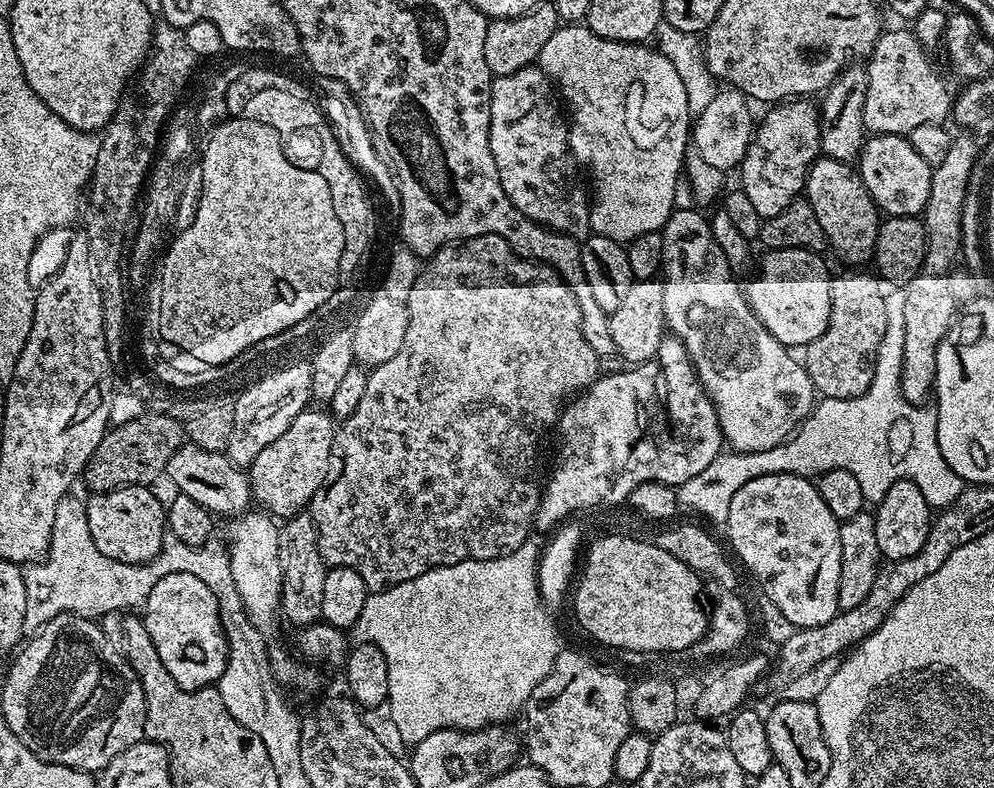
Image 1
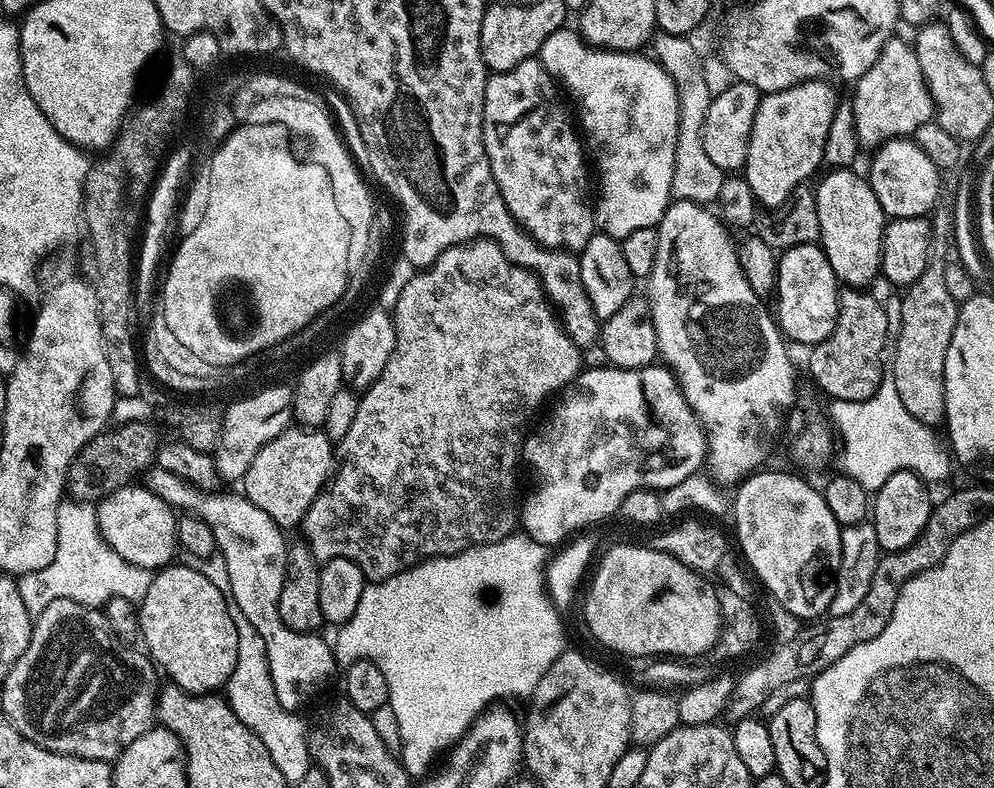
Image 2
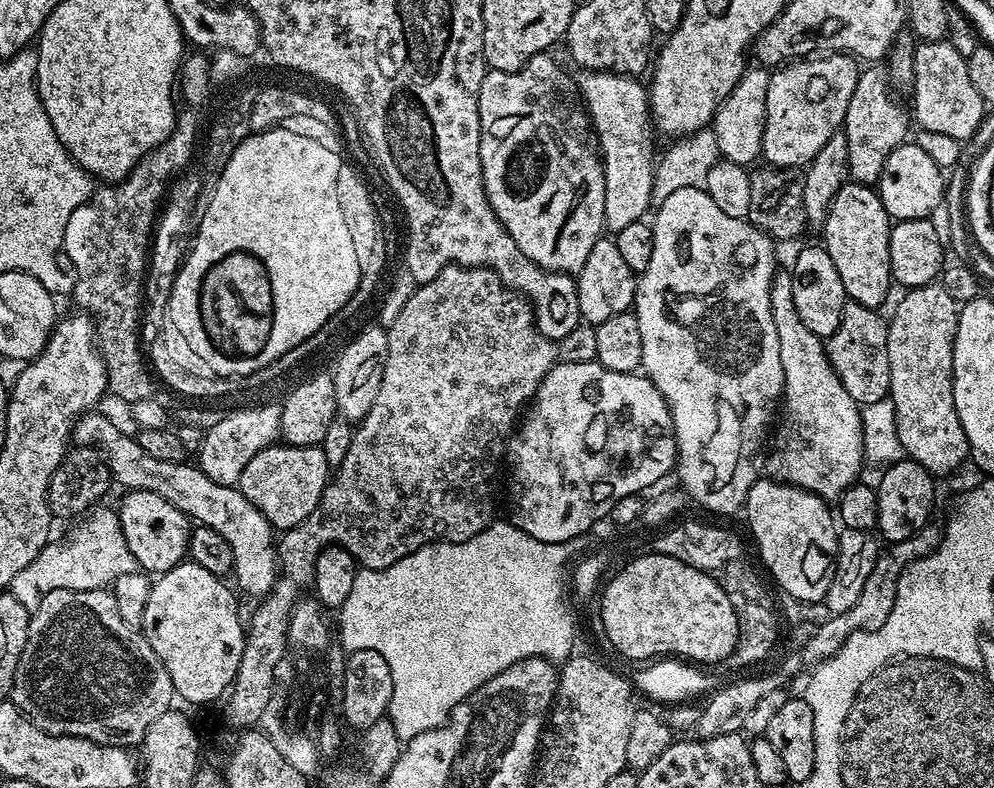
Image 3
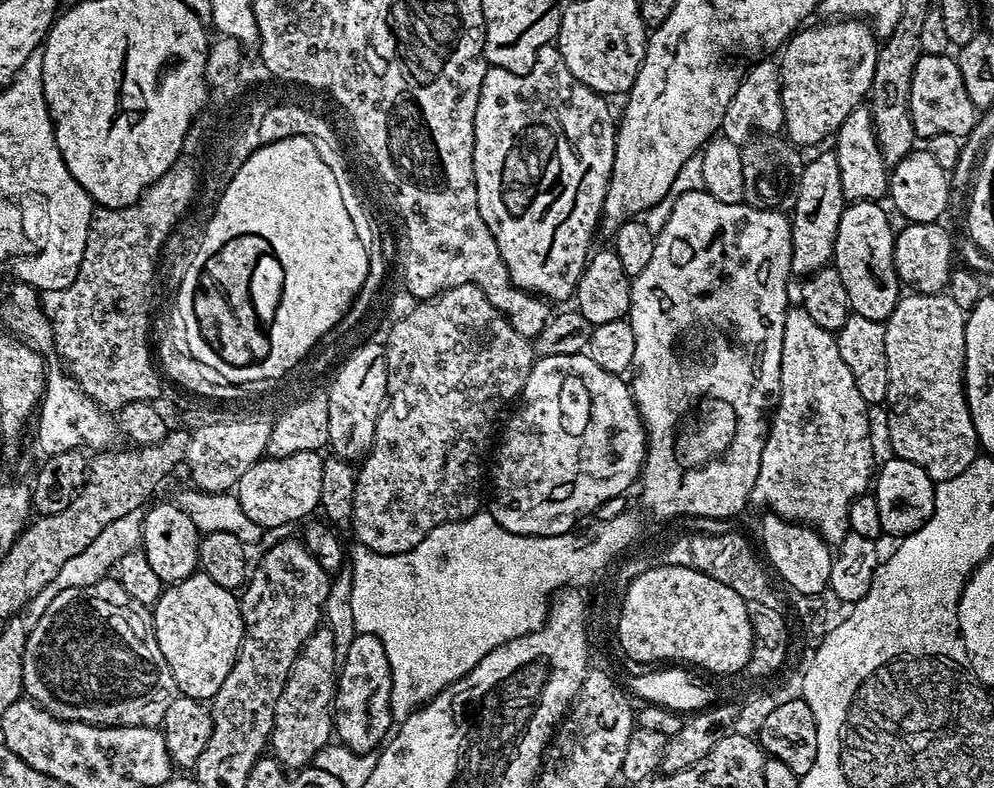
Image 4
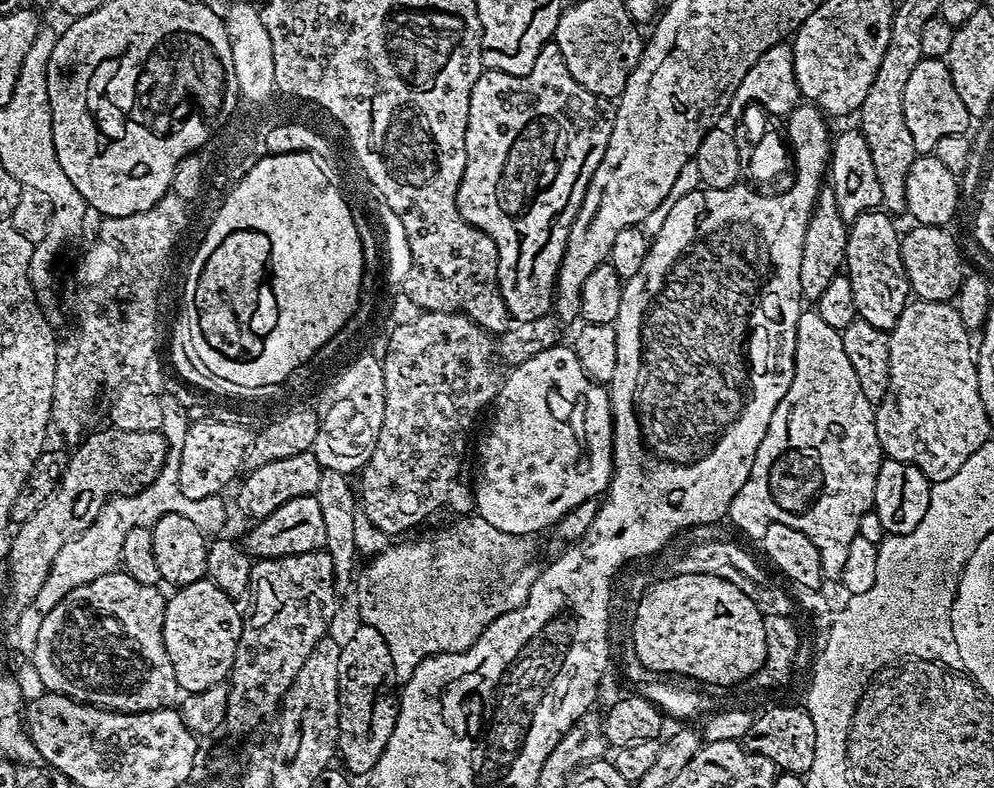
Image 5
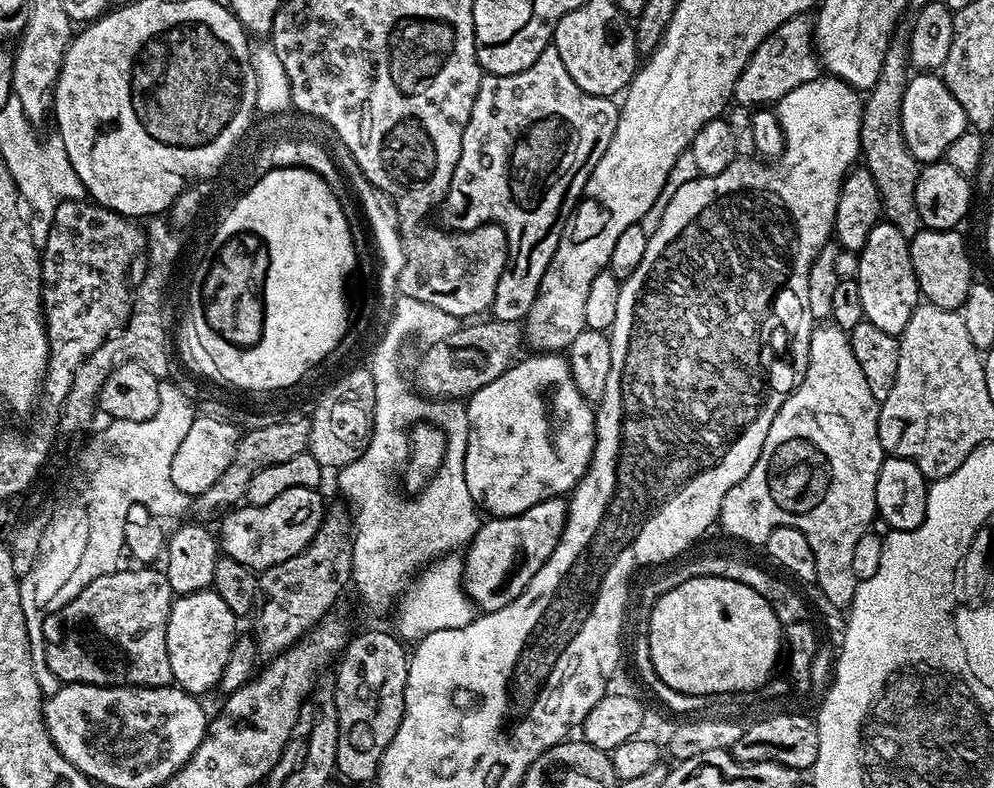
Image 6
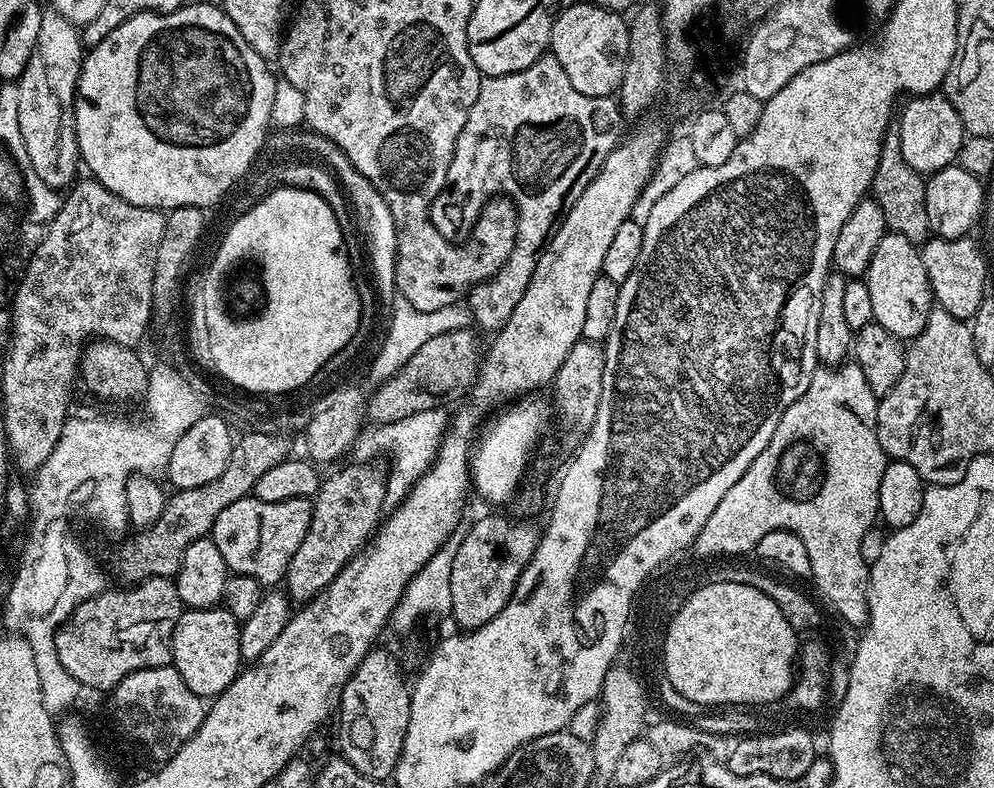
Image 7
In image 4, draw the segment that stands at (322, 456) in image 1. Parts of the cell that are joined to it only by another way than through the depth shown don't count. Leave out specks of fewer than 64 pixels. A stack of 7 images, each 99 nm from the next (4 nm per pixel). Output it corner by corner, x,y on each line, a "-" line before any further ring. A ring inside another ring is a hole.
303,452
302,454
290,454
290,458
274,458
268,456
254,462
246,474
237,482
234,494
242,506
242,510
250,517
250,522
258,522
258,526
265,530
271,528
284,528
287,524
292,524
295,520
304,522
309,519
312,511
320,508
322,498
322,456
320,452

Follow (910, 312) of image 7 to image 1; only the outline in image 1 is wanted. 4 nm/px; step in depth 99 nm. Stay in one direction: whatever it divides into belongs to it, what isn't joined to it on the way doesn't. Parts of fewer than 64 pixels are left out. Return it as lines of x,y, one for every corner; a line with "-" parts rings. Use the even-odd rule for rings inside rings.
817,158
808,170
806,198
818,218
818,226
822,226
825,241
848,263
845,265
867,265
864,263
873,259
876,250
882,216
860,181
859,171
843,160

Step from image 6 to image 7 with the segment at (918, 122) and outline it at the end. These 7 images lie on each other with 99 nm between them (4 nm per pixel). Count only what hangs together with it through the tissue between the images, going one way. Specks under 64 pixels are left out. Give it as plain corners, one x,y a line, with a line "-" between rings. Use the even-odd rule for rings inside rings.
943,94
914,96
909,104
898,112
898,131
902,158
915,172
931,174
956,164
956,155
965,138
962,118
958,118
958,110
954,110
951,102
-
901,111
901,112
900,112

